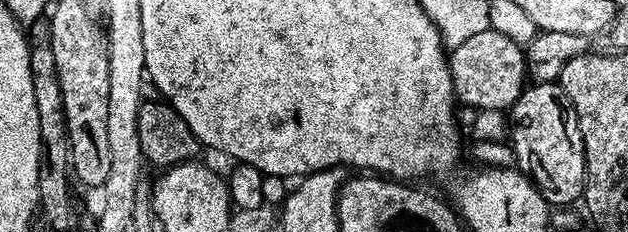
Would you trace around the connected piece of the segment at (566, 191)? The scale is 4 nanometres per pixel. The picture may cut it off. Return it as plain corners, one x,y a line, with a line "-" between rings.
558,82
528,86
509,108
510,115
509,144
516,151
518,170
534,183
548,204
571,205
567,203
574,199
576,202
583,194
583,181
587,178
585,145
573,101
565,97
565,89
561,89

